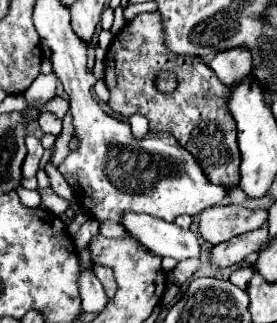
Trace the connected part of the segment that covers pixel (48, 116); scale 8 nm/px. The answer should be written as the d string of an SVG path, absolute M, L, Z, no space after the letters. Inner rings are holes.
M40 113L38 117L38 125L44 133L52 133L52 135L60 135L62 131L62 119L58 119L54 113Z

